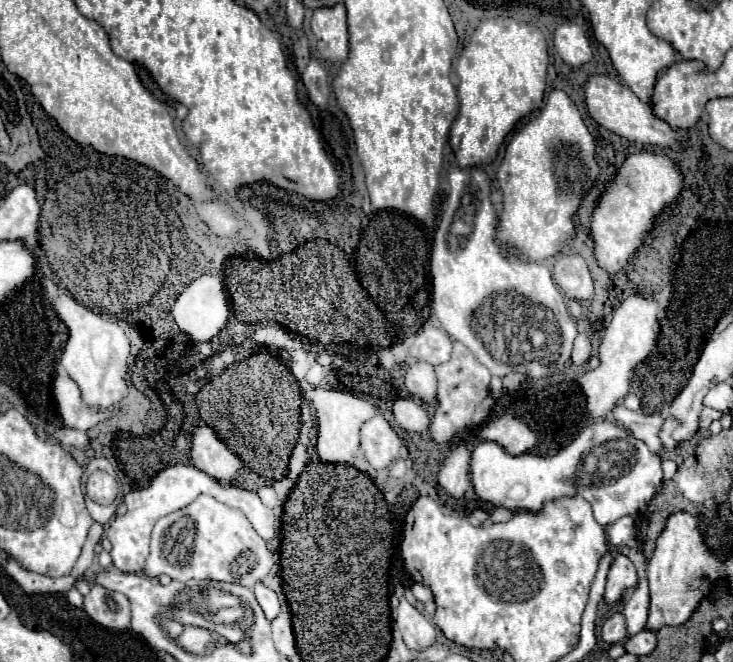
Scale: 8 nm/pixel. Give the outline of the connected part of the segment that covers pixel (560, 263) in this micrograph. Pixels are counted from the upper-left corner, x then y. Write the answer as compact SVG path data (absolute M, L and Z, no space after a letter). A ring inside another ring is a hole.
M560 255L554 263L554 281L572 299L588 301L594 295L588 265L580 255Z

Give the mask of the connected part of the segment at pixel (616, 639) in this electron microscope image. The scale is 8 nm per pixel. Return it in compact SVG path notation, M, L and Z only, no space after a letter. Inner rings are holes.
M614 613L612 617L608 617L602 625L602 631L600 631L600 637L602 641L614 645L614 643L620 643L622 639L626 639L626 621L620 613Z

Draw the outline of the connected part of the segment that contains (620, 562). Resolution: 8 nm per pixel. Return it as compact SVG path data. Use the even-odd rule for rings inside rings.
M618 555L610 567L610 573L608 573L604 599L608 603L616 603L622 597L622 593L626 591L626 587L636 587L636 585L638 585L636 567L632 565L632 561L628 557Z

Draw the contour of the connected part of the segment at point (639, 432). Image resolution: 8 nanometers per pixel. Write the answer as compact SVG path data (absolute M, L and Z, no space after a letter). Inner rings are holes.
M616 405L614 419L618 423L622 423L630 433L634 433L636 439L642 439L652 451L656 451L660 455L666 451L664 445L662 445L662 441L660 441L660 437L658 437L660 429L662 429L662 421L664 421L664 417L662 417L660 411L648 415L644 411L636 413L636 411L626 409L624 405Z

